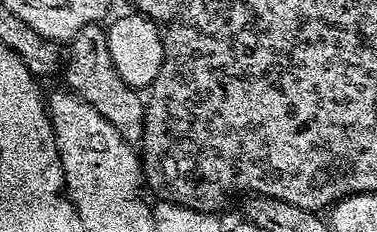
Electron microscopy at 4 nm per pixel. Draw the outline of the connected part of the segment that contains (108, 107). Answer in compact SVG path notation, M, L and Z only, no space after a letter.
M98 23L83 27L69 40L67 43L67 56L63 61L63 73L64 69L66 81L64 81L64 84L72 92L79 94L87 103L91 103L91 107L95 107L95 111L99 111L99 115L103 115L103 119L107 119L111 123L111 127L115 127L115 131L119 131L119 135L123 135L125 141L130 143L140 142L143 127L145 126L145 101L142 94L138 90L131 88L121 78L119 71L115 71L115 63L111 63L109 34L104 24Z

